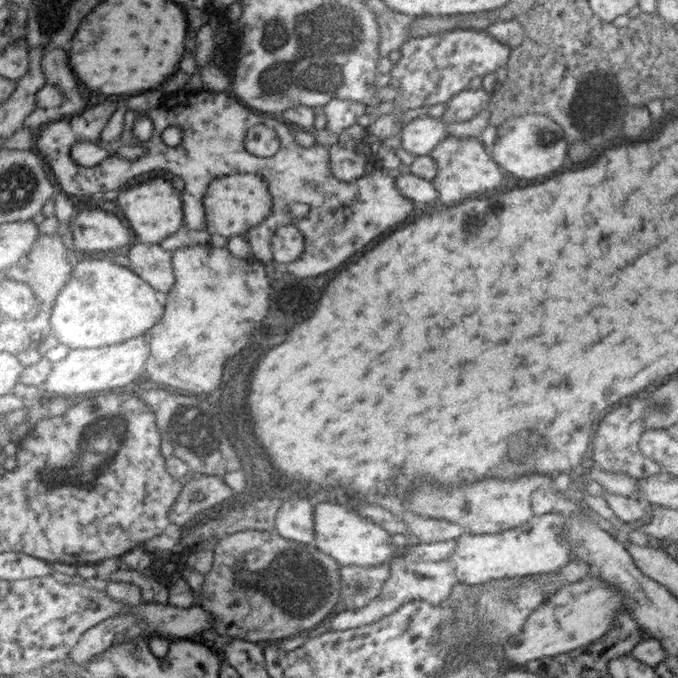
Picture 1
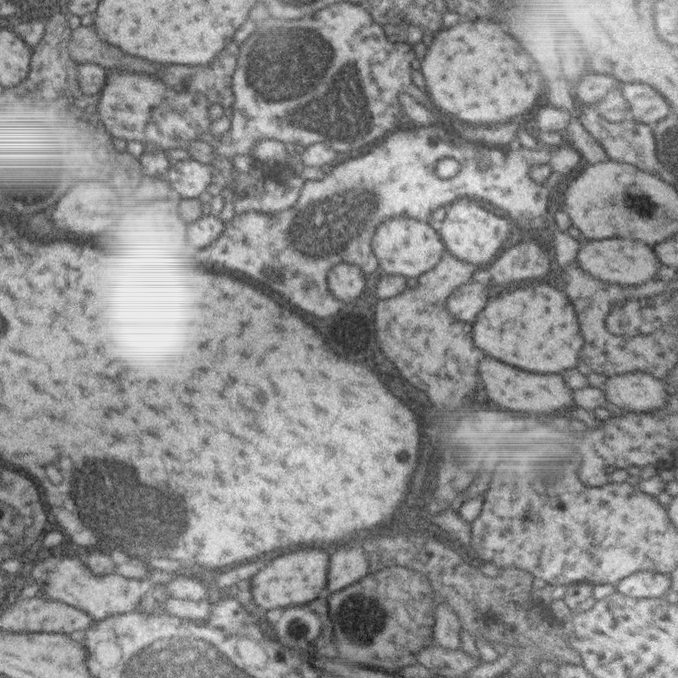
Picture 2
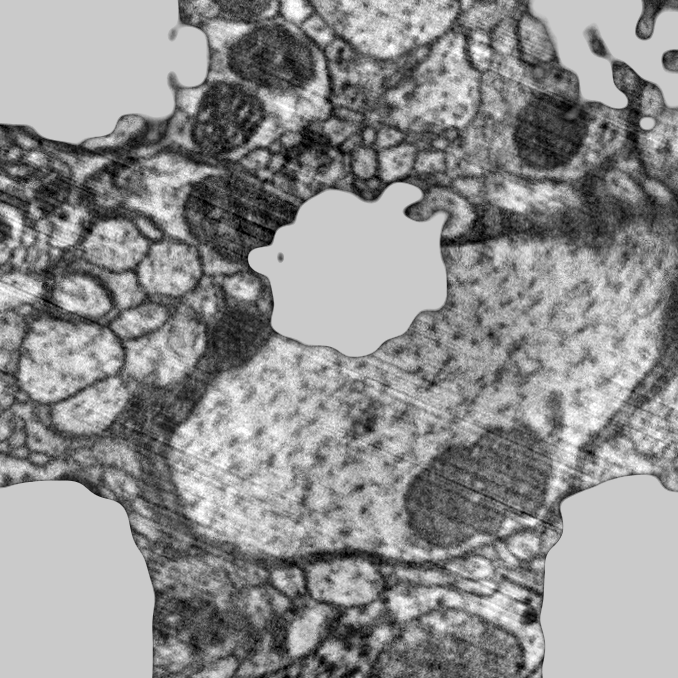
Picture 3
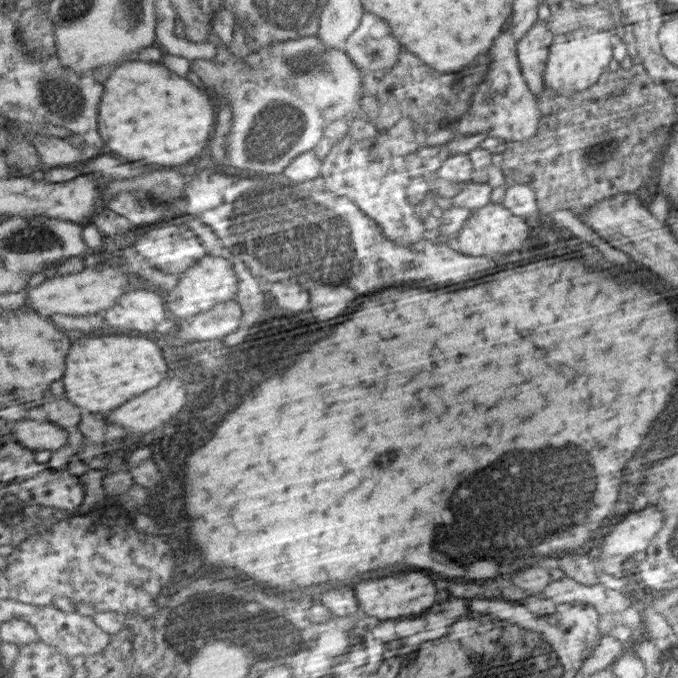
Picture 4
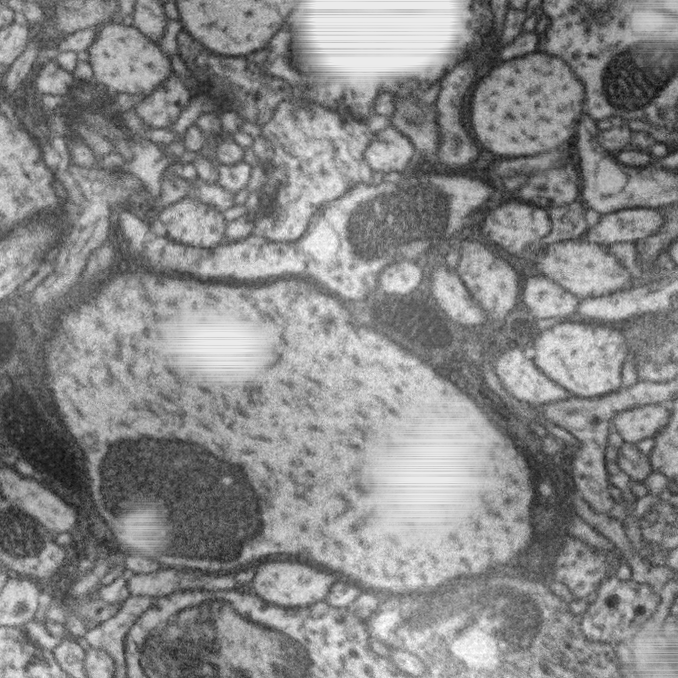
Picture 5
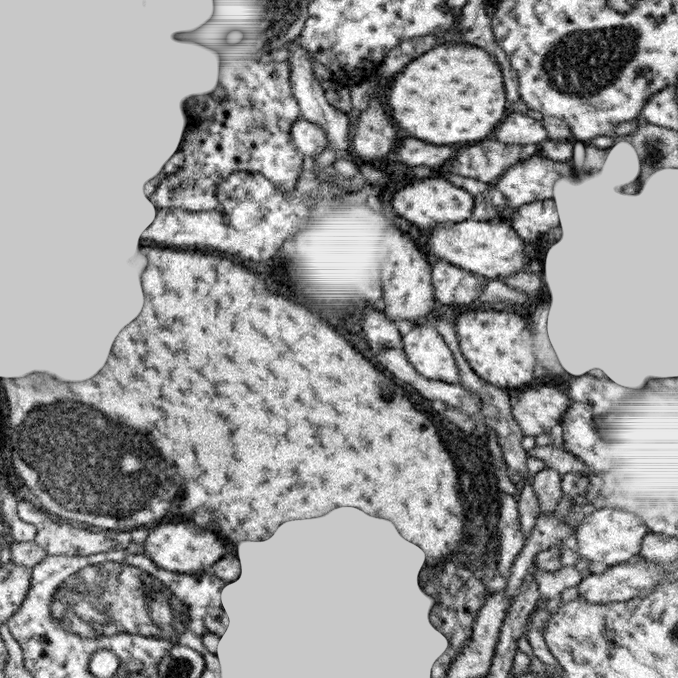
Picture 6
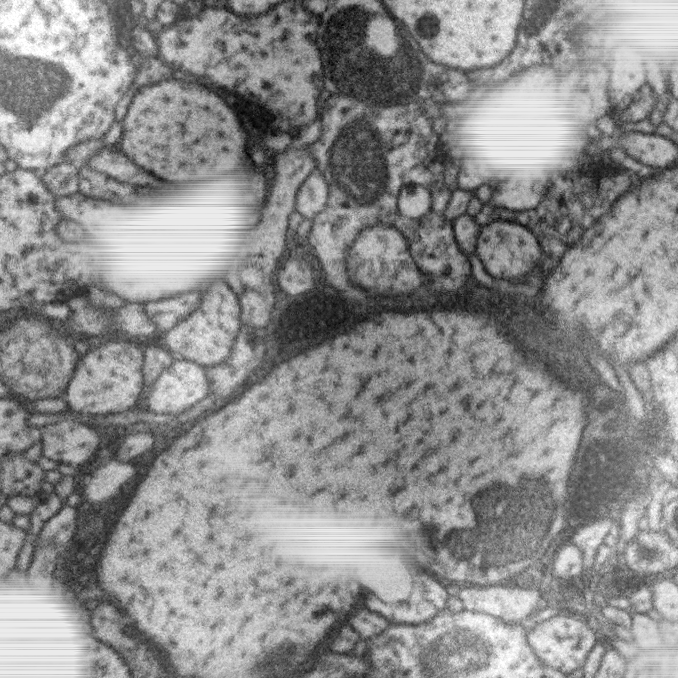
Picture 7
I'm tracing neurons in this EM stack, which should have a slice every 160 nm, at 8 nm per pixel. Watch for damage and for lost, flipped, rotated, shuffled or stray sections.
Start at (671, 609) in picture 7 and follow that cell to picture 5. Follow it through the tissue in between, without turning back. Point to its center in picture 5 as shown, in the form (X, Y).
(17, 603)

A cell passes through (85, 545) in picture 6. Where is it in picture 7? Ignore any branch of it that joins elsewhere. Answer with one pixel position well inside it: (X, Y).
(509, 604)

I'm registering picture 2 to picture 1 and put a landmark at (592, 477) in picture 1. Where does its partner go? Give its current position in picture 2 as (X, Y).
(54, 536)

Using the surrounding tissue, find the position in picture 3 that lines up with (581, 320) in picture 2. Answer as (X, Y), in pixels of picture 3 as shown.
(16, 354)

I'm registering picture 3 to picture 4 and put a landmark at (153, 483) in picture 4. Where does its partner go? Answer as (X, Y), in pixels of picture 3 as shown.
(107, 473)

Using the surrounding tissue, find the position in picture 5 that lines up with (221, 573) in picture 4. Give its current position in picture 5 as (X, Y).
(471, 558)

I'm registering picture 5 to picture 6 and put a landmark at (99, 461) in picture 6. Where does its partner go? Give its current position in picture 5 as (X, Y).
(196, 505)

